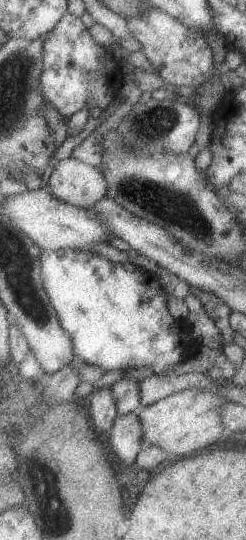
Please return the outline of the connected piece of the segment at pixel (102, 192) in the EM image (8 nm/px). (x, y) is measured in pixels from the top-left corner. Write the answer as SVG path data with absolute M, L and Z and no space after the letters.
M67 158L55 164L49 182L49 192L71 205L91 209L108 196L109 184L100 167Z

